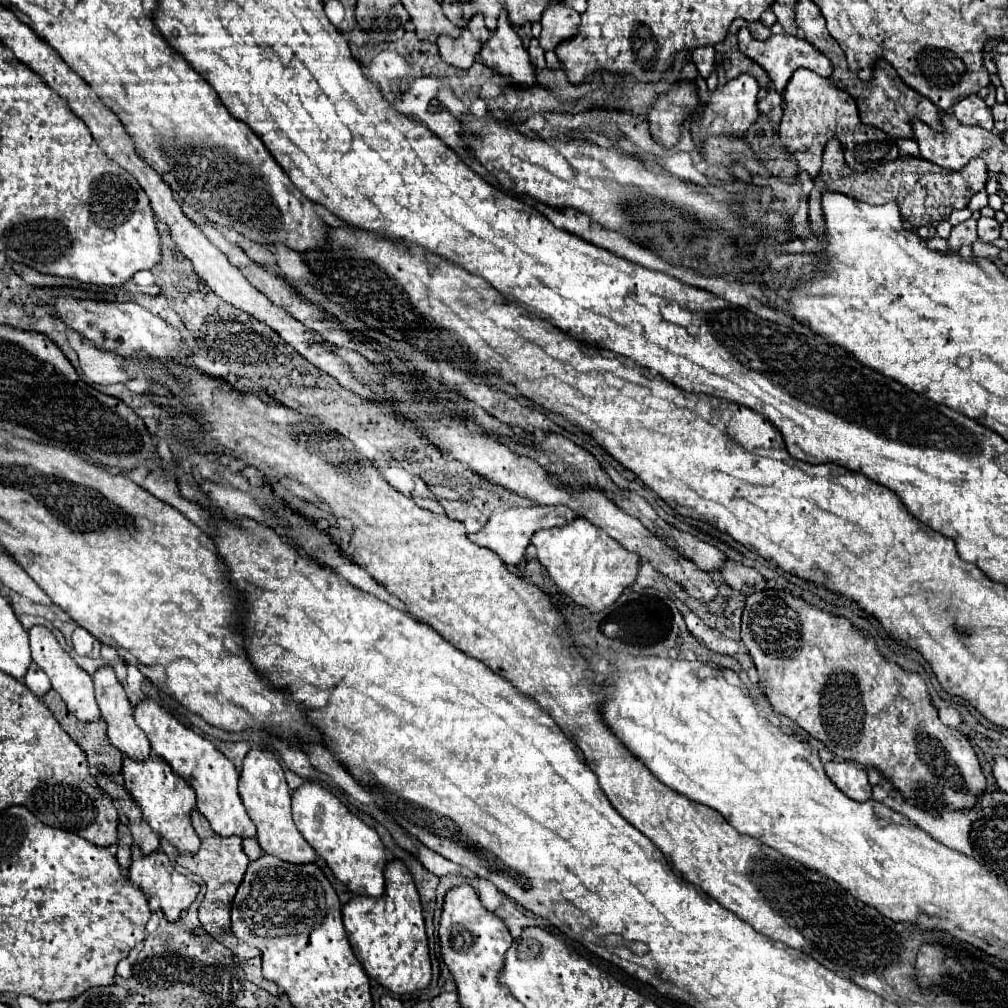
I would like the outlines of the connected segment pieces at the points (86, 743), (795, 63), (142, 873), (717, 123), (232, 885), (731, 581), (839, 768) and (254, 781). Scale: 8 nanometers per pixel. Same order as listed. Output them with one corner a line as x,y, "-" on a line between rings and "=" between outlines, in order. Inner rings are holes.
53,690
43,696
43,702
53,712
53,716
63,726
63,730
83,748
83,752
87,754
89,766
95,772
101,772
107,776
121,772
123,756
115,746
111,746
111,742
107,738
107,726
103,720
99,720
99,722
77,720
65,708
65,702
59,698
59,694
=
741,28
739,30
739,50
753,58
771,78
771,84
777,92
783,92
791,74
797,70
797,68
809,68
813,72
817,72
819,76
825,76
829,78
831,76
831,62
825,54
821,54
819,50
815,50
813,44
809,44
805,38
799,38
799,36
791,36
791,34
773,34
769,36
767,40
757,40
753,38
753,34
747,30
747,28
=
137,846
131,848
131,866
129,866
129,880
147,896
147,898
159,898
161,910
169,922
177,922
181,918
181,912
195,900
199,892
199,884
189,880
187,876
179,874
167,856
157,850
153,854
143,854
=
741,74
733,80
729,80
727,84
719,84
713,92
709,92
709,102
705,106
701,106
701,110
697,110
701,124
697,126
697,132
693,132
695,140
703,142
707,136
713,136
713,134
743,136
747,132
747,128
753,124
753,120
759,116
757,92
759,92
759,84
751,74
=
195,808
191,812
193,818
193,828
201,838
201,850
199,852
187,852
187,854
179,854
177,856
177,864
185,866
189,872
197,874
199,878
203,878
203,882
207,884
207,894
199,906
199,920
201,926
215,938
219,940
223,946
227,946
229,950
237,952
237,944
239,940
231,934
231,920
229,920
229,910
231,910
231,902
233,896
245,876
249,858
243,854
241,848
241,838
231,836
231,838
223,838
219,834
215,834
207,822
207,818
=
731,558
723,560
723,564
719,566
719,574
723,576
723,580
733,590
737,590
741,594
751,594
753,590
765,588
765,580
763,580
763,576
755,568
739,564
739,562
731,560
=
849,760
843,762
825,762
825,772
831,782
849,798
863,802
871,796
871,786
867,780
865,770
=
253,748
245,756
245,764
239,778
239,796
257,826
259,832
259,846
265,854
277,856
279,860
291,862
291,864
311,864
315,862
317,854
307,844
307,840
299,834
299,830
293,824
291,818
291,790
285,782
285,774
273,752
263,748

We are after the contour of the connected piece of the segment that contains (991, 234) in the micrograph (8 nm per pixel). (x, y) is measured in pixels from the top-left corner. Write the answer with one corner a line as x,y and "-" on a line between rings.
979,218
977,232
979,232
979,240
993,242
995,238
999,238
999,232
1001,232
999,222
995,218

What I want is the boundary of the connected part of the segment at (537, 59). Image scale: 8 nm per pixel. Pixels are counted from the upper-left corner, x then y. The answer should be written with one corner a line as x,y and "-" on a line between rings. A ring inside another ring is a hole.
531,38
529,56
531,56
531,62
533,62
537,68
545,68
545,52
543,52
543,48
539,46
539,40
537,40
537,38

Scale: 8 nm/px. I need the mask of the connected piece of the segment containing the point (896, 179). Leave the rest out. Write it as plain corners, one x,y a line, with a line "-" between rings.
831,138
823,152
823,166
819,170
819,176
815,178
815,188
809,194
809,222
813,224
813,232
823,232
823,214
821,214
821,190
837,190
851,198
857,198
867,204
885,204
889,200
897,200
899,212
905,220
913,224
913,228
919,228
927,222
937,224
945,220
951,210
965,208
975,192
981,192
987,182
987,164
981,162
981,158
971,158
969,164
961,170
949,170
941,168
933,162
927,162
923,158
915,158
909,154
901,154
897,160
885,162
879,170
869,172
855,172
847,166
843,158
843,148
837,138

